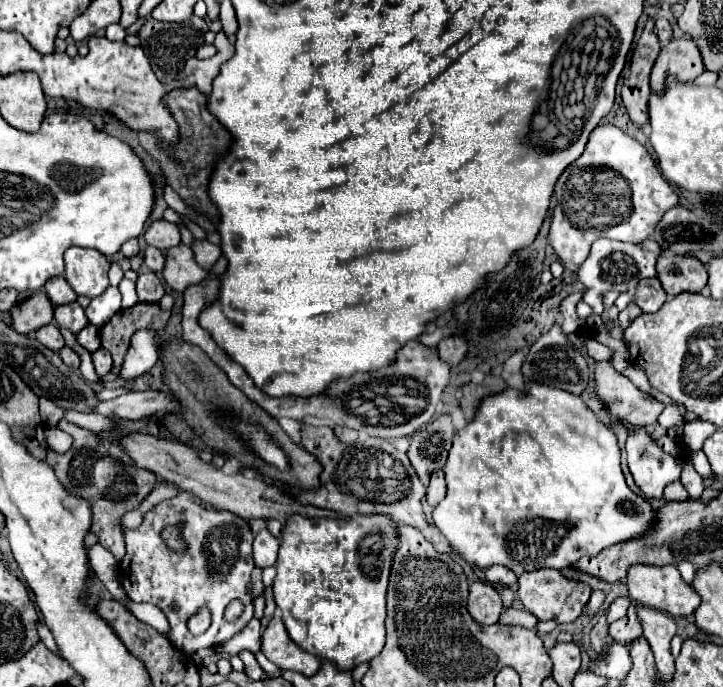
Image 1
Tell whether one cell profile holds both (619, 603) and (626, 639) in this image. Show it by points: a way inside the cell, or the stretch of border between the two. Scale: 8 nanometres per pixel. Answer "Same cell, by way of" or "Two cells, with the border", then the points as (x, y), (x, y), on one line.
Two cells, with the border (610, 625), (615, 623), (615, 621), (618, 621), (620, 618), (626, 617), (631, 601)

